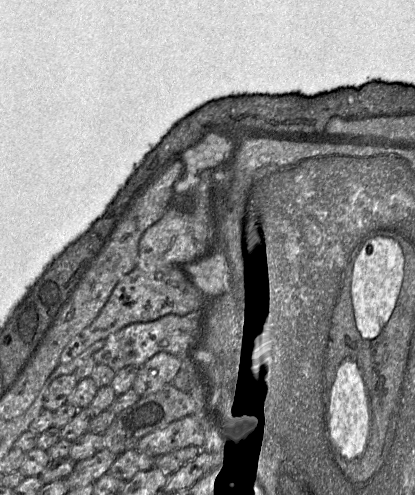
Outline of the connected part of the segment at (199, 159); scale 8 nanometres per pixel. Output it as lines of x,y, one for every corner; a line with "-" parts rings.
209,134
199,145
184,154
185,167
196,168
200,174
204,170
226,166
230,150
231,144
226,137

